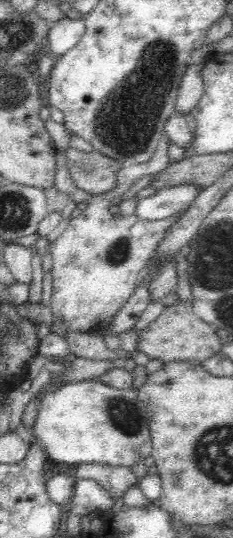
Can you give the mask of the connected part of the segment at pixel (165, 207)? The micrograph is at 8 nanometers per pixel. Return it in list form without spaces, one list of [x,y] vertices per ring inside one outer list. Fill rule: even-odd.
[[[179,185],[161,189],[151,196],[138,200],[134,214],[143,220],[173,217],[175,212],[186,210],[202,189],[195,185]]]

